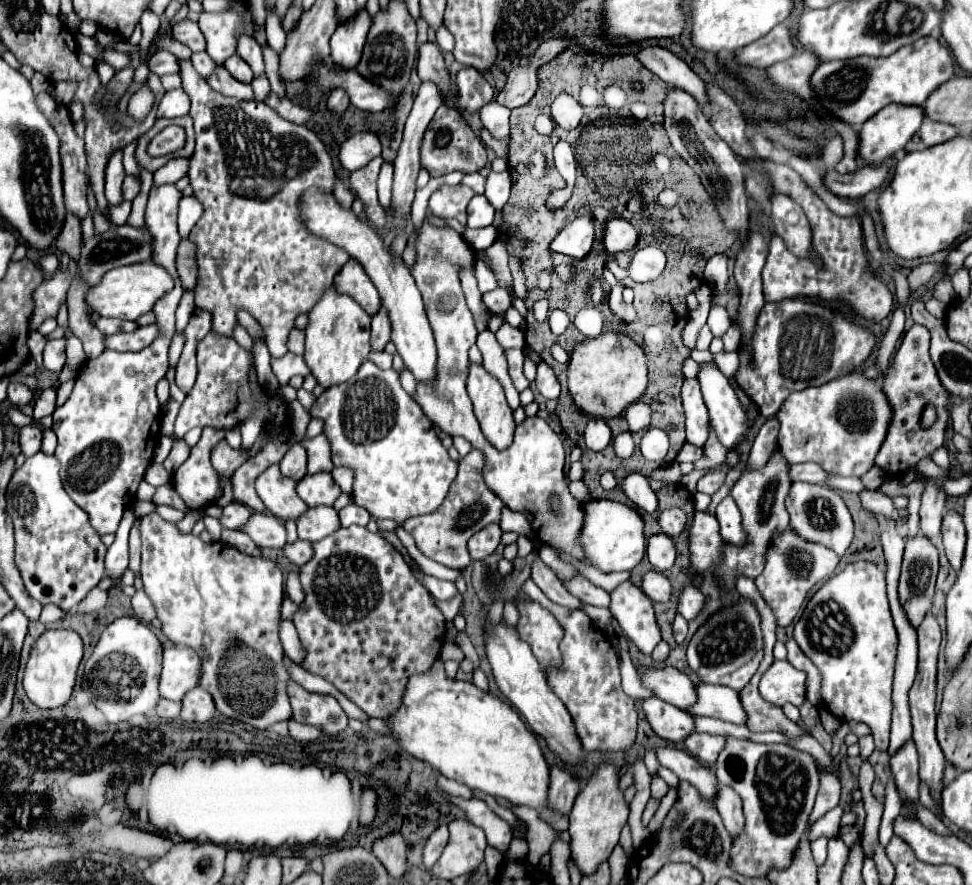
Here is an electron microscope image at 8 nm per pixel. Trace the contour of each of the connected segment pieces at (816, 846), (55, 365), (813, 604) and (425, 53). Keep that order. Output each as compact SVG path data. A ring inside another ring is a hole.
M819 838L811 844L811 852L813 852L813 858L815 858L817 866L821 866L827 858L827 842L829 842L829 838Z
M65 338L49 340L43 350L43 366L49 372L61 372L65 366Z
M873 562L847 564L843 572L825 582L809 600L803 610L803 618L795 624L795 640L799 648L813 660L823 676L823 704L831 714L843 722L865 722L873 730L874 743L879 750L889 746L889 728L892 722L893 666L897 654L897 632L889 614L889 602L885 594L885 572Z
M425 42L419 48L419 60L417 60L417 74L421 82L433 82L441 90L443 102L451 98L451 80L449 80L449 70L445 68L443 54L437 48L437 44Z

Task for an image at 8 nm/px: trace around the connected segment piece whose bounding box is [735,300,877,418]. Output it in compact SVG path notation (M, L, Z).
M807 300L765 304L761 314L757 314L753 342L749 342L749 348L739 348L735 380L757 404L759 412L765 418L771 418L789 394L807 386L821 386L865 364L873 354L875 344L877 338L873 330L851 322L839 310L833 314L833 308L825 304Z

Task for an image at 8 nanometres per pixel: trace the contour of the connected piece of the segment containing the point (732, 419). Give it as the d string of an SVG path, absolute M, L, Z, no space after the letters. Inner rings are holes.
M701 364L697 380L701 384L703 400L709 410L709 426L715 430L717 440L725 446L737 446L747 432L745 408L729 386L729 380L719 368Z

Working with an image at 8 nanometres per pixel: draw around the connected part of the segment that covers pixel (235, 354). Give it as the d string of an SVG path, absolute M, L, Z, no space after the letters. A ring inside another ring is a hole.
M211 330L201 342L197 342L199 376L181 404L181 410L175 420L175 434L183 438L185 432L195 426L231 430L243 424L253 414L255 408L249 382L251 366L253 366L251 354L243 346L239 346L233 338L221 338L221 334L213 334Z

